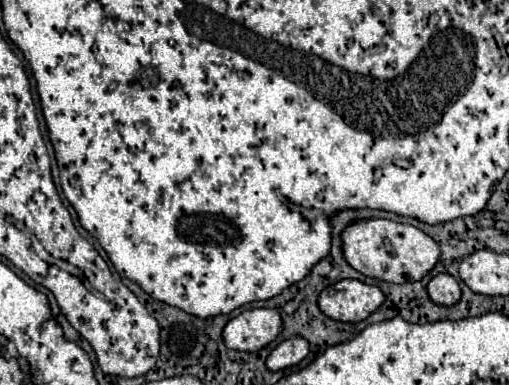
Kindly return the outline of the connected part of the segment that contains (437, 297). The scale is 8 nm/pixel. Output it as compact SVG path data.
M438 274L428 284L428 296L434 304L454 306L460 302L460 286L450 274Z

